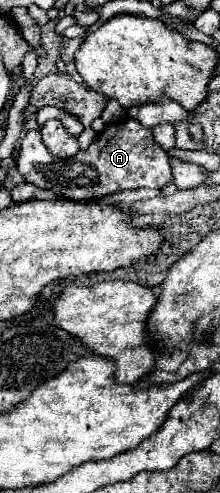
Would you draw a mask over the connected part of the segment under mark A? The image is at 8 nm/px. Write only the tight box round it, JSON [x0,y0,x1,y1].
[18,118,172,200]

